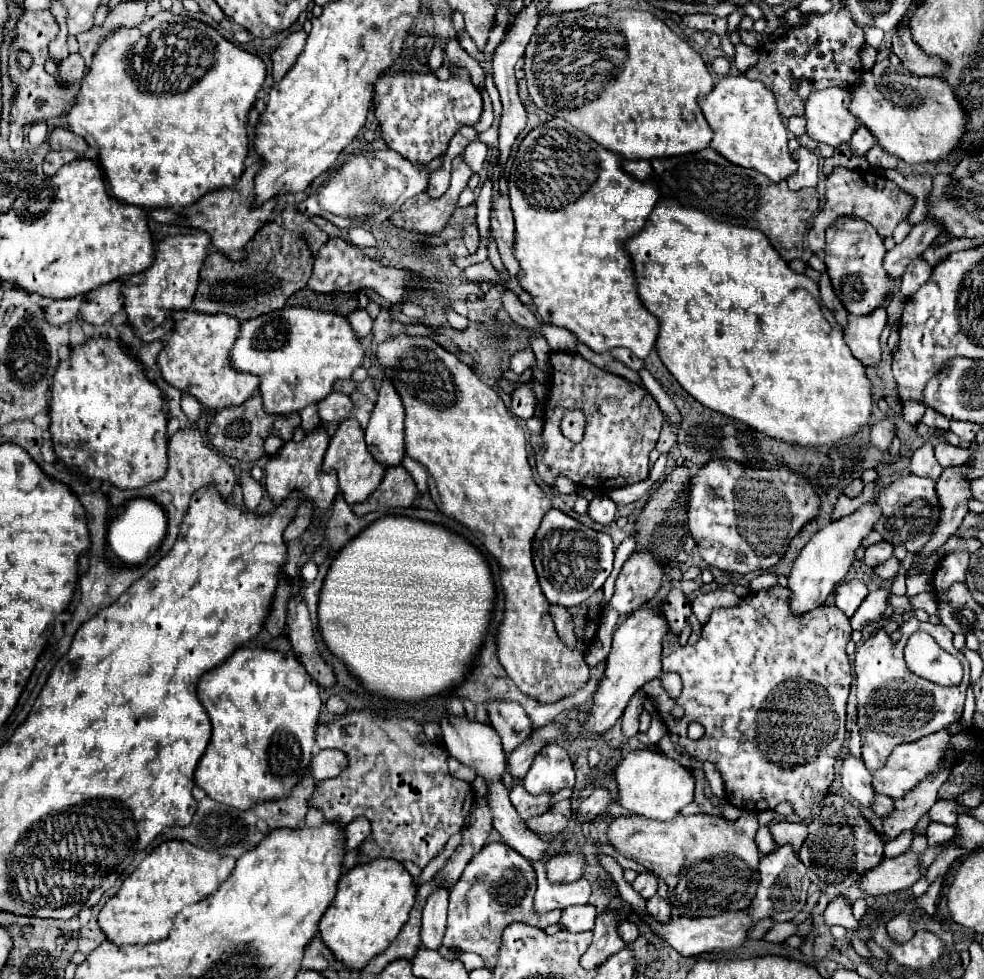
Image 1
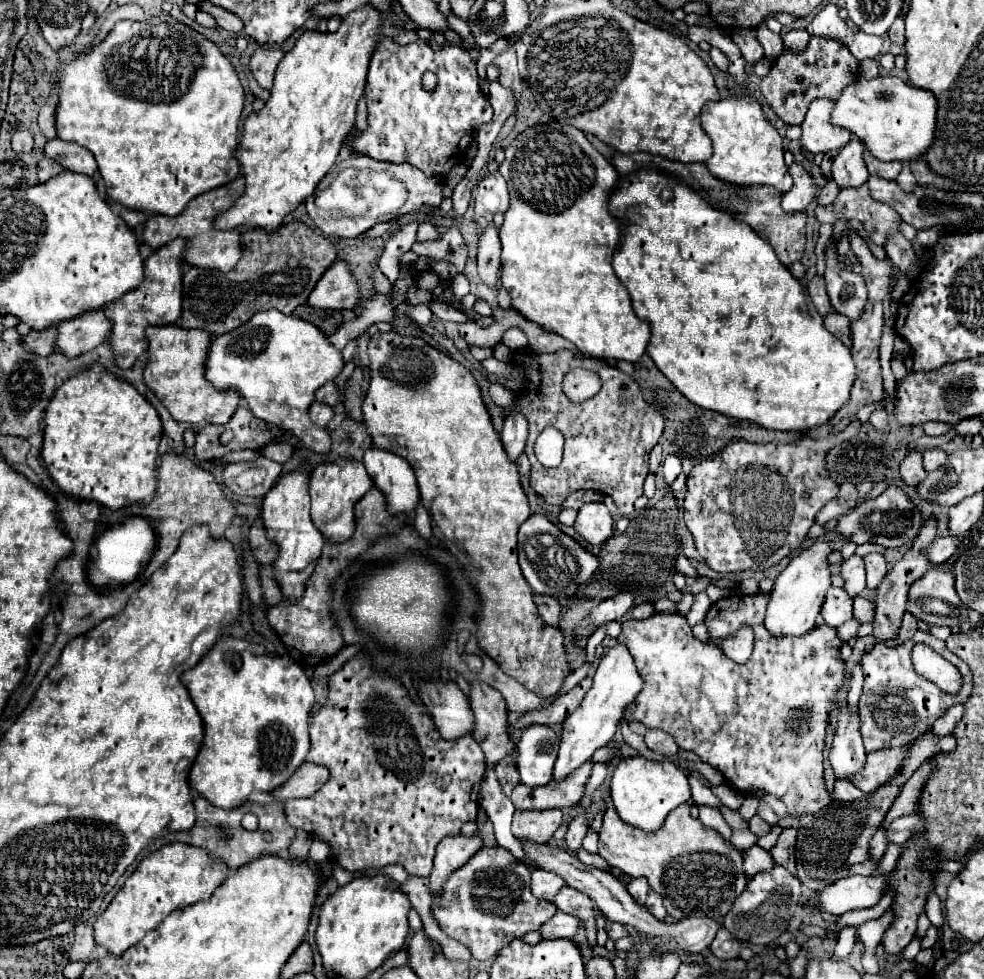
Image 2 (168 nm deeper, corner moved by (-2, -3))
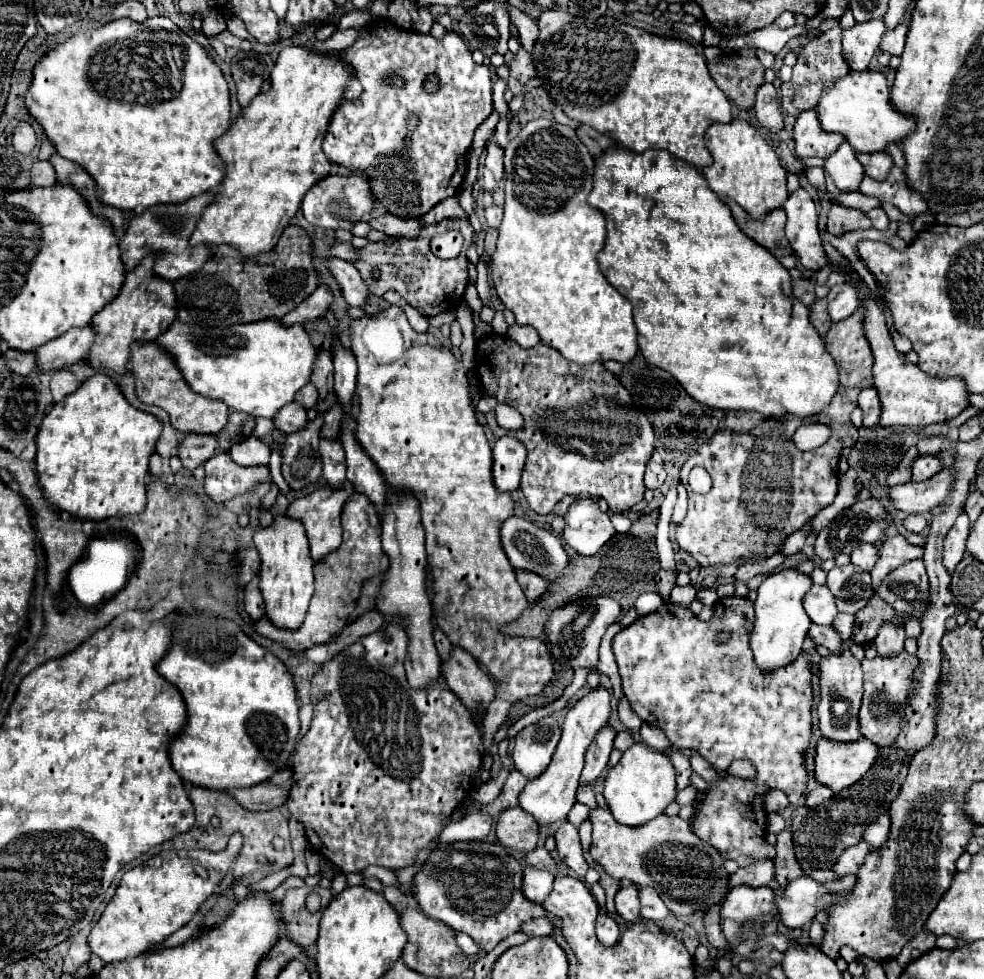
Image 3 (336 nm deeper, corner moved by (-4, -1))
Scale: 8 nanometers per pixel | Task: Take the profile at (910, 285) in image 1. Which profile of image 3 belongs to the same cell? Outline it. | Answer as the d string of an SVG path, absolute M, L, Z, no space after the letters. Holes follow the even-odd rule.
M873 208L873 210L869 210L869 212L867 212L867 216L871 218L873 228L885 230L885 228L889 226L889 218L887 218L887 214L885 214L881 208Z

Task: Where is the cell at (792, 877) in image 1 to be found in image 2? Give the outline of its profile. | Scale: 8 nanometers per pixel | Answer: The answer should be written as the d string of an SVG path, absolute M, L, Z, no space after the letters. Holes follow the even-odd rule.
M775 864L769 872L759 872L755 874L755 878L749 880L745 892L741 894L741 900L737 900L737 908L729 910L727 916L723 918L723 926L743 942L769 944L777 940L783 932L787 932L789 922L799 906L801 906L801 880L793 876L785 866Z

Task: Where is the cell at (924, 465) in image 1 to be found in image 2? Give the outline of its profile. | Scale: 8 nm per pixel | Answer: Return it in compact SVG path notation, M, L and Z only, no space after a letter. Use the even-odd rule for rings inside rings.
M911 450L903 458L903 462L901 462L901 478L911 486L917 486L919 482L923 482L927 478L927 470L923 468L923 454L919 450Z

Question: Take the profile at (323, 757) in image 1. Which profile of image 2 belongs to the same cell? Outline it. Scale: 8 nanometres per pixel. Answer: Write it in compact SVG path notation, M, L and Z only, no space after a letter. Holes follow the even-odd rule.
M305 762L291 778L285 782L285 786L277 788L273 796L277 800L289 800L289 798L301 798L301 796L313 796L325 782L329 780L329 770L321 764Z

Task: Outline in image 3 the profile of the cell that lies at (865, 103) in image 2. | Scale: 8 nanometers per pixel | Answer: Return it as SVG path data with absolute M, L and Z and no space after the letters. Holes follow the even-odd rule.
M873 70L851 72L839 78L833 86L823 90L821 100L815 106L815 112L821 128L825 132L841 134L855 152L879 152L885 150L887 144L899 142L915 128L915 120L897 112L891 106L889 96L891 90L887 86L887 78L883 72L873 72Z

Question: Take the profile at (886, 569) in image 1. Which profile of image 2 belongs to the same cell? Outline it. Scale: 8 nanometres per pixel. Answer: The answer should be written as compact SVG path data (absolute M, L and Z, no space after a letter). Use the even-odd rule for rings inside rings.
M867 554L865 568L867 568L867 588L877 588L877 584L881 584L881 580L887 576L887 562L883 554Z

